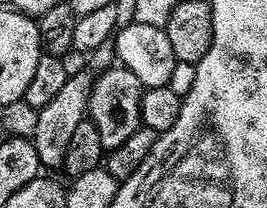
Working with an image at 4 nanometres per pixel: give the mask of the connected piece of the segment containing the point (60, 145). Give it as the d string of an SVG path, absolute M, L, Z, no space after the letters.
M109 36L103 43L98 44L97 48L89 53L90 68L74 71L67 75L62 88L51 103L38 111L36 126L30 137L33 146L36 148L37 158L43 167L61 167L64 162L65 154L70 145L70 139L82 120L87 117L89 109L89 92L94 83L96 74L106 70L113 65L116 60L114 37Z

